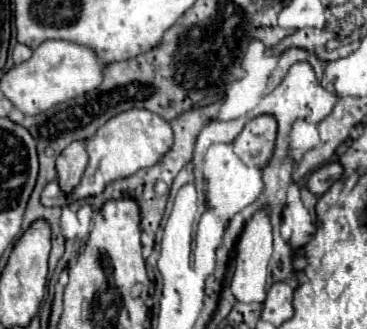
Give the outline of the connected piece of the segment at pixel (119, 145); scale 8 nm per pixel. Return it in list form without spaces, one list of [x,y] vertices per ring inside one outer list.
[[[132,109],[120,115],[114,115],[104,123],[104,127],[100,127],[100,131],[96,131],[96,135],[86,139],[90,161],[80,183],[70,193],[62,191],[58,187],[58,181],[48,183],[46,189],[42,191],[42,203],[46,207],[54,207],[54,205],[70,205],[74,201],[96,197],[104,191],[108,183],[130,177],[144,167],[156,165],[170,151],[170,147],[172,147],[172,127],[160,115],[144,109]]]

